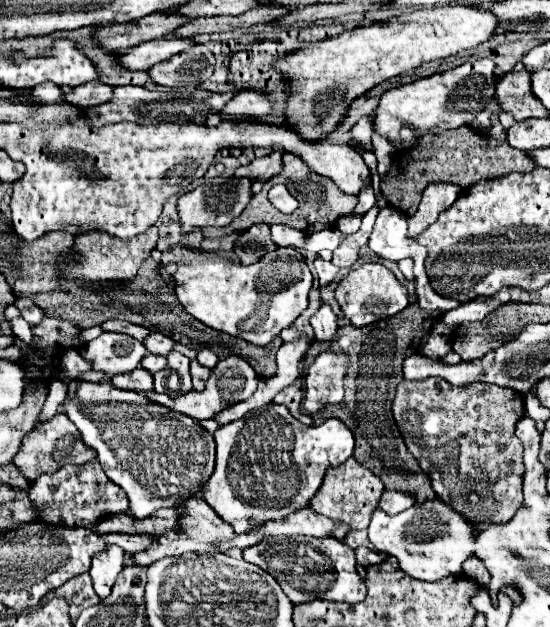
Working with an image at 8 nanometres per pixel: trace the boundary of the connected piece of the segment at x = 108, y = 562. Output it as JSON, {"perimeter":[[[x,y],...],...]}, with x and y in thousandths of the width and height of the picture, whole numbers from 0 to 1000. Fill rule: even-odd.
{"perimeter":[[[196,871],[167,890],[164,919],[171,928],[171,941],[185,957],[200,951],[218,906],[225,906],[225,877],[218,871]]]}

